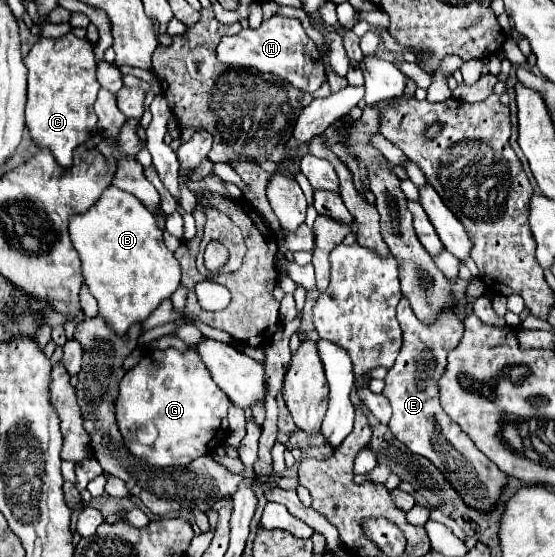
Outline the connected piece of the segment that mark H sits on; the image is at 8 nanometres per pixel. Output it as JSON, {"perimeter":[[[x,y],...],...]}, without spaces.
{"perimeter":[[[272,16],[262,22],[260,28],[246,28],[236,36],[226,36],[218,44],[218,60],[232,66],[250,66],[262,72],[272,72],[284,80],[288,80],[294,88],[314,94],[326,82],[324,64],[314,42],[306,36],[298,18]]]}

